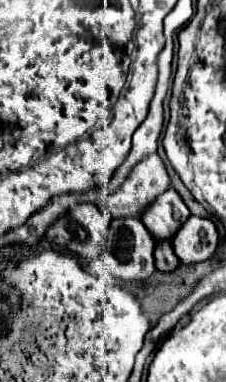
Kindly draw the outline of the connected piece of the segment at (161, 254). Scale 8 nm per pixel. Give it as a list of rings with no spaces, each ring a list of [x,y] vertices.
[[[157,241],[155,245],[155,267],[159,271],[173,271],[179,265],[179,259],[175,257],[171,249],[171,241]]]

